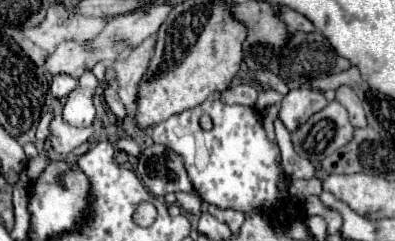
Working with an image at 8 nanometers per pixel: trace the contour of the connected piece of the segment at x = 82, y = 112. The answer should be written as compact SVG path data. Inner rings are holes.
M86 69L80 77L80 87L68 95L68 101L64 103L64 119L66 123L74 127L90 127L96 115L96 109L92 105L94 89L98 87L98 79L90 69Z

